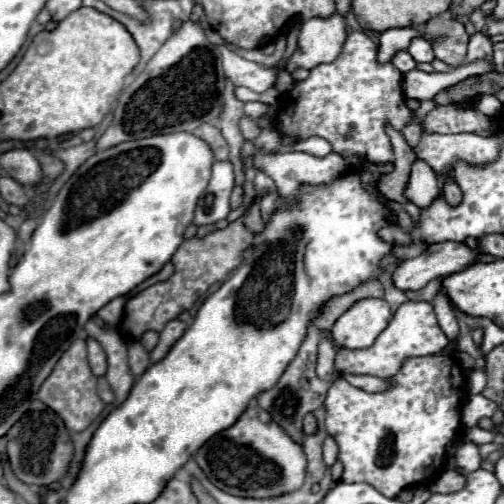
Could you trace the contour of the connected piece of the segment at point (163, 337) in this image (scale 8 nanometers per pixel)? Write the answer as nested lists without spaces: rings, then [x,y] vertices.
[[[170,320],[166,324],[166,328],[160,332],[160,342],[150,352],[150,360],[152,362],[160,362],[168,354],[168,350],[172,348],[172,344],[184,334],[184,330],[186,330],[186,324],[182,320]]]

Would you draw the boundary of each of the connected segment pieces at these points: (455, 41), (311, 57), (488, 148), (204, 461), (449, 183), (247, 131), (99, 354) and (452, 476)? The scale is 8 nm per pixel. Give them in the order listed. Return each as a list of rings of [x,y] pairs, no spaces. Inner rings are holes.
[[[432,18],[426,24],[412,26],[422,32],[432,42],[432,50],[436,58],[450,66],[462,66],[466,62],[466,48],[470,36],[464,30],[464,24],[456,18]]]
[[[332,14],[330,18],[304,20],[298,32],[298,46],[288,58],[286,70],[312,70],[318,64],[332,62],[340,54],[346,34],[346,24],[340,14]]]
[[[422,132],[420,144],[414,148],[416,156],[436,172],[448,176],[456,158],[472,166],[484,166],[484,162],[494,162],[500,154],[500,142],[496,138],[484,138],[476,134],[428,134]]]
[[[246,408],[234,426],[212,436],[194,454],[194,460],[208,480],[228,494],[266,498],[298,490],[304,482],[306,456],[302,446],[296,444],[276,422],[262,424],[262,412],[262,408]]]
[[[446,180],[442,194],[444,194],[444,198],[446,198],[446,202],[450,206],[458,206],[462,202],[462,192],[460,192],[460,188],[458,188],[458,184],[454,180]]]
[[[242,118],[242,120],[240,120],[240,130],[242,130],[244,138],[250,140],[250,142],[254,142],[254,140],[258,138],[258,134],[260,134],[258,124],[256,124],[254,120],[250,120],[250,118]]]
[[[88,338],[86,348],[88,348],[88,362],[90,362],[90,368],[92,368],[92,374],[104,376],[108,364],[106,364],[106,354],[104,354],[102,346],[94,338]]]
[[[448,468],[436,482],[430,484],[430,492],[456,492],[464,488],[464,474]]]

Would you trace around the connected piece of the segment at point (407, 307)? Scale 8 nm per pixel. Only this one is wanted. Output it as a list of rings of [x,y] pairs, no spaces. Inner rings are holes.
[[[406,302],[396,310],[388,328],[376,338],[376,342],[370,348],[364,348],[364,350],[342,348],[336,354],[336,368],[338,372],[346,372],[346,374],[370,374],[378,378],[390,378],[400,370],[406,358],[436,354],[436,352],[442,352],[446,346],[448,346],[448,338],[438,326],[432,304],[430,302]]]

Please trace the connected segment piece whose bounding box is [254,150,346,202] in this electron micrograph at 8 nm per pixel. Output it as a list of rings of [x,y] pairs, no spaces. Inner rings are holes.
[[[296,150],[284,152],[284,154],[266,154],[266,156],[254,154],[254,162],[256,162],[256,168],[262,168],[268,176],[274,178],[274,182],[278,186],[280,202],[292,200],[298,194],[300,184],[328,184],[328,182],[336,180],[338,176],[342,176],[344,170],[346,170],[344,158],[336,152],[330,152],[324,158],[312,156],[312,154],[306,154],[306,152],[296,152]]]

